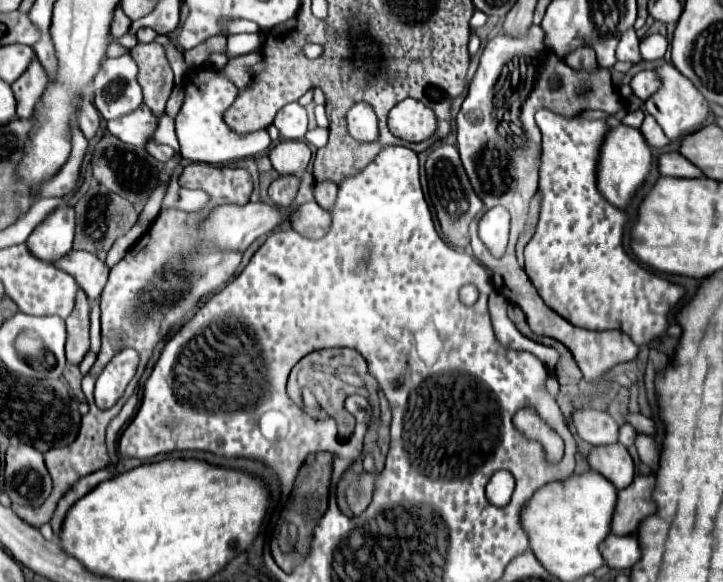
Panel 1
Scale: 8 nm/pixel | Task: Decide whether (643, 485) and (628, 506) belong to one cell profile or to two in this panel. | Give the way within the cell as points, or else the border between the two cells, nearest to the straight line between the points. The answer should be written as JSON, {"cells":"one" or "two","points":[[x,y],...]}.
{"cells":"one","points":[[633,494]]}

